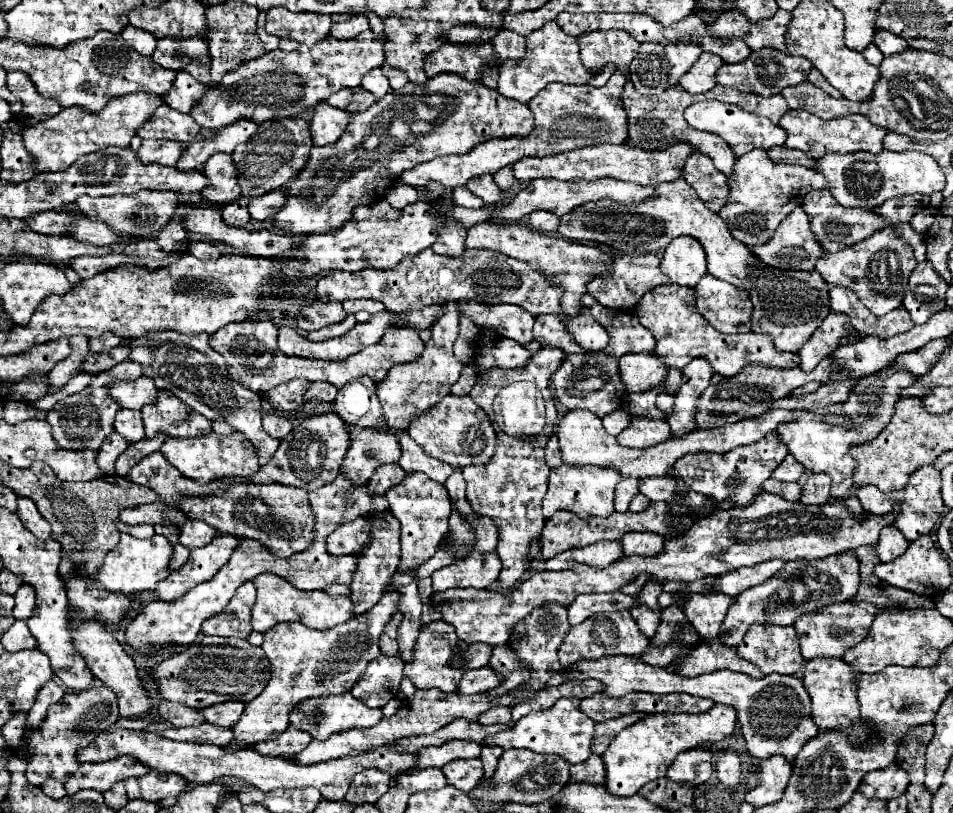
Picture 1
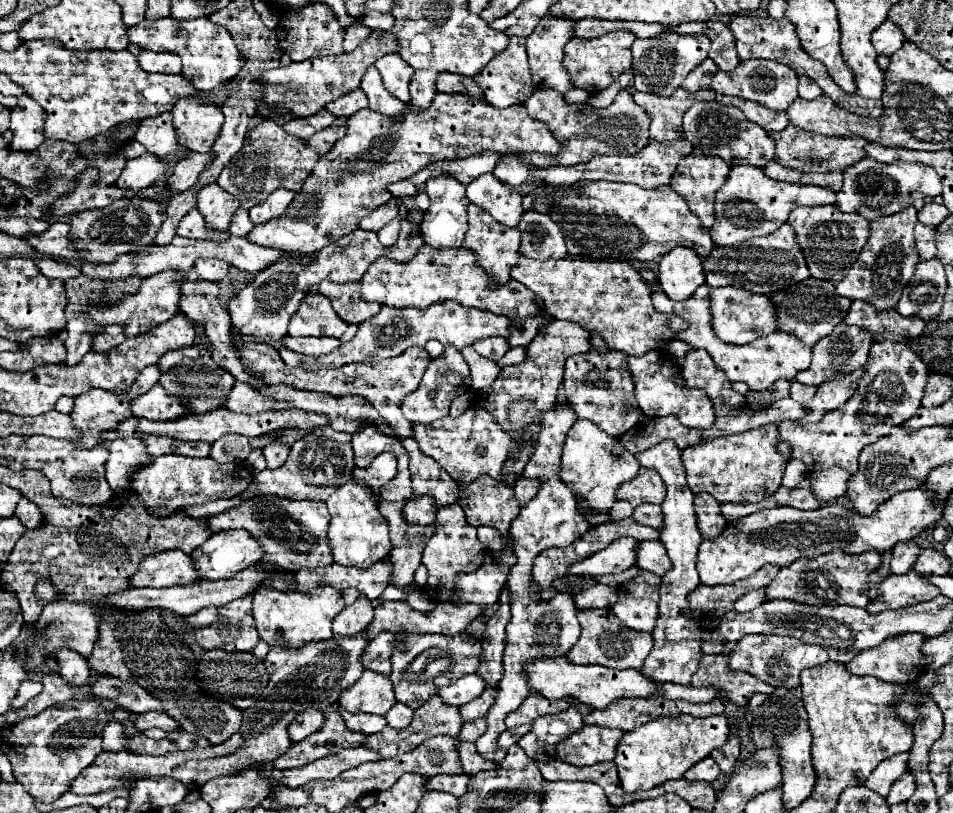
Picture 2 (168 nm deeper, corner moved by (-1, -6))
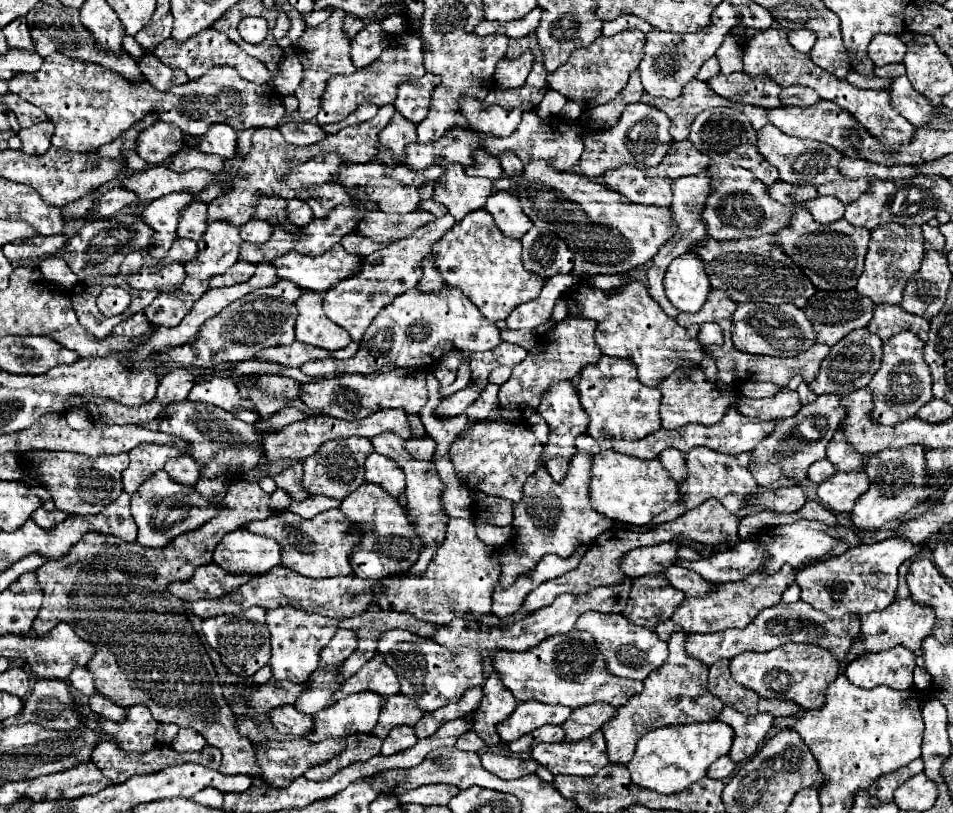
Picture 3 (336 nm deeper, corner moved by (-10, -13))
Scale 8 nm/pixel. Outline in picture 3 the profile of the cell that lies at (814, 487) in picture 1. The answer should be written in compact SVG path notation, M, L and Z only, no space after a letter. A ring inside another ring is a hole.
M864 470L858 472L836 472L832 478L818 486L820 502L832 512L852 512L858 496L862 496L870 486Z

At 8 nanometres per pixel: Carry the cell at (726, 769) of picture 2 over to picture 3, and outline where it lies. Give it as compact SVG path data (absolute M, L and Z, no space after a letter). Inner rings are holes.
M724 706L724 710L718 714L720 722L728 722L734 730L734 744L730 750L730 758L734 762L744 762L750 758L758 744L764 740L772 726L772 716L768 714L756 714L756 716L746 716L730 706Z

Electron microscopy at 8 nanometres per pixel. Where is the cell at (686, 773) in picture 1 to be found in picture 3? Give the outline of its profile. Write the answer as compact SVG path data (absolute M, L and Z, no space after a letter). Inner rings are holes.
M720 756L720 760L716 760L710 768L708 768L708 776L716 778L716 780L726 780L734 774L734 770L738 768L738 764L734 764L730 760L730 756Z

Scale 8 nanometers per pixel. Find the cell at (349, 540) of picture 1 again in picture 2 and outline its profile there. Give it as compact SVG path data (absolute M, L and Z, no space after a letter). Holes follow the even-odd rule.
M353 481L341 485L341 489L335 489L333 495L327 499L327 509L331 513L327 535L335 563L367 569L373 563L381 561L385 555L389 555L389 531L377 503L369 495L369 487Z

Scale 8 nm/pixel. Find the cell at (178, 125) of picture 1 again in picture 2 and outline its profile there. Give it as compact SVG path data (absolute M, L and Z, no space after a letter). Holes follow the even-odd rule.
M171 113L143 119L139 131L135 133L135 139L145 145L149 153L157 153L159 157L167 157L181 149L181 143L177 143L177 131L173 129Z

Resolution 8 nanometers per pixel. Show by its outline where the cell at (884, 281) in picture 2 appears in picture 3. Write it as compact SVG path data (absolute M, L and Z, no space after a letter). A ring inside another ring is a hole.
M884 224L872 230L864 270L858 278L856 292L860 296L872 298L874 304L900 304L906 282L914 272L918 272L924 256L924 238L920 226L902 226L902 224Z

